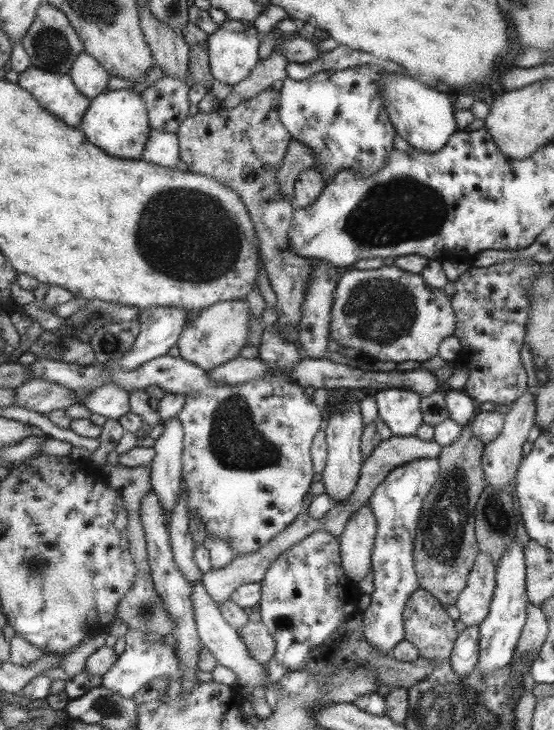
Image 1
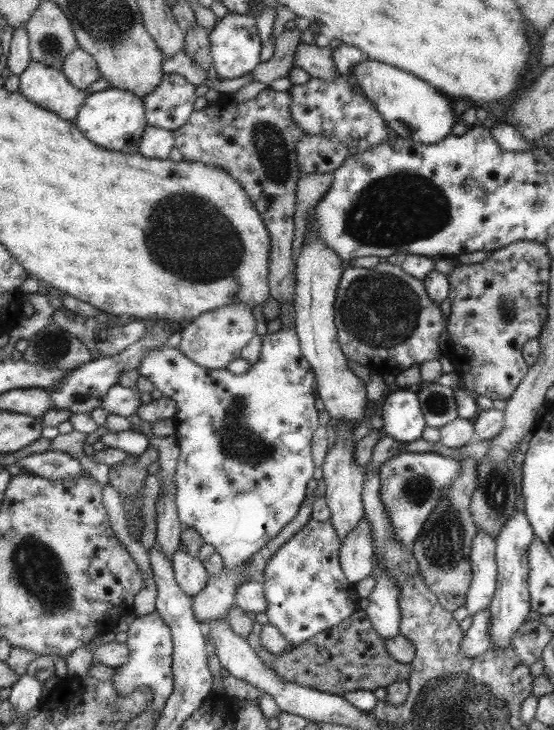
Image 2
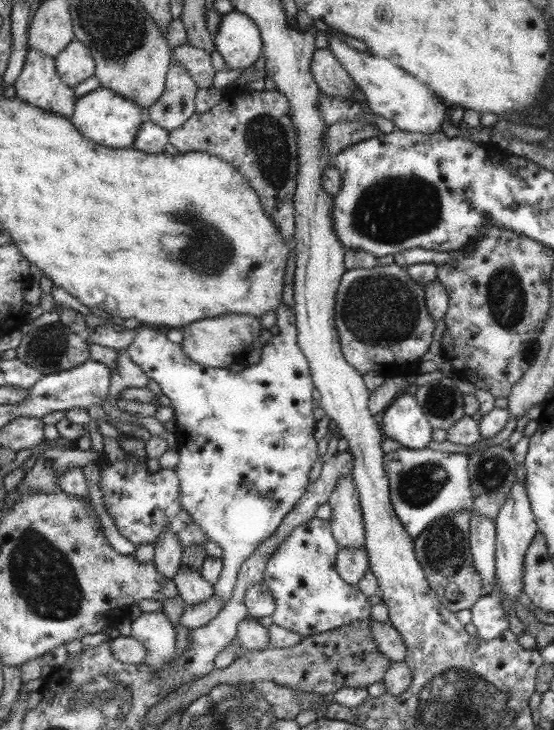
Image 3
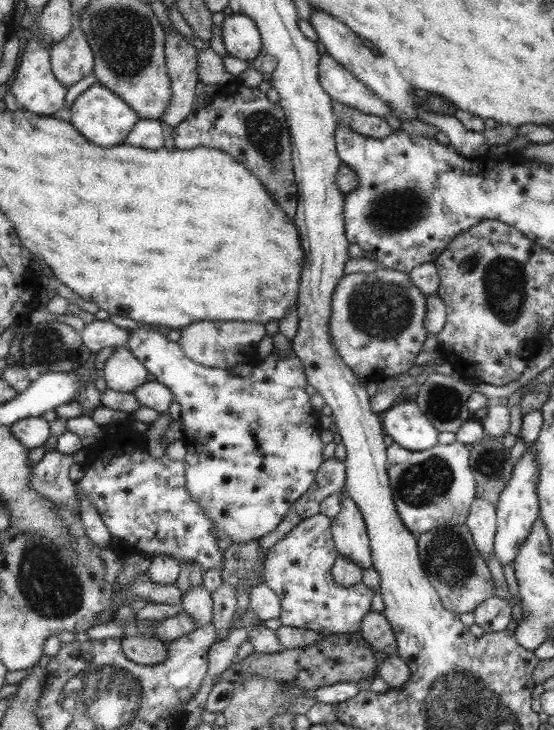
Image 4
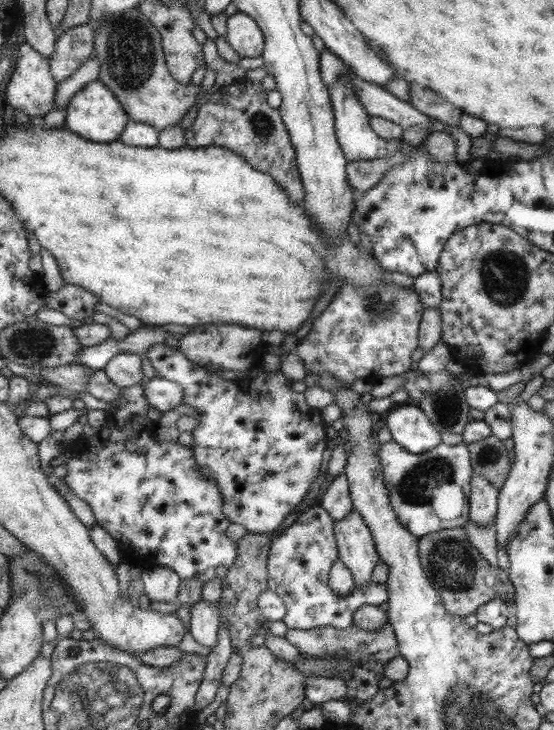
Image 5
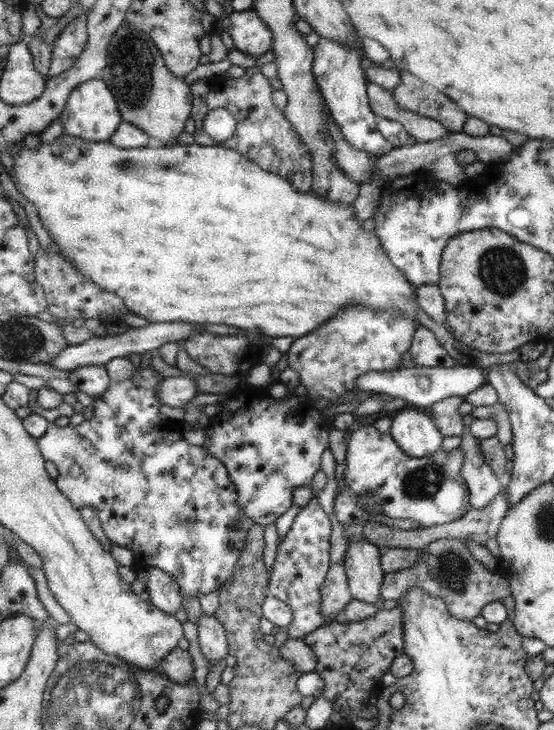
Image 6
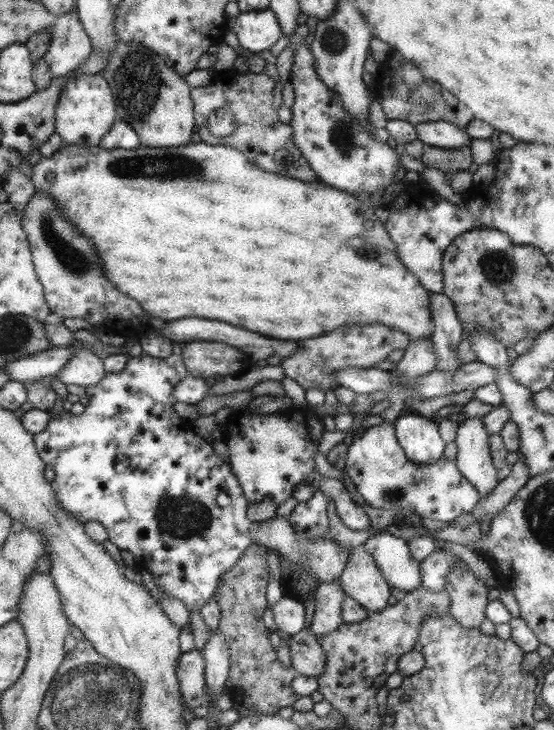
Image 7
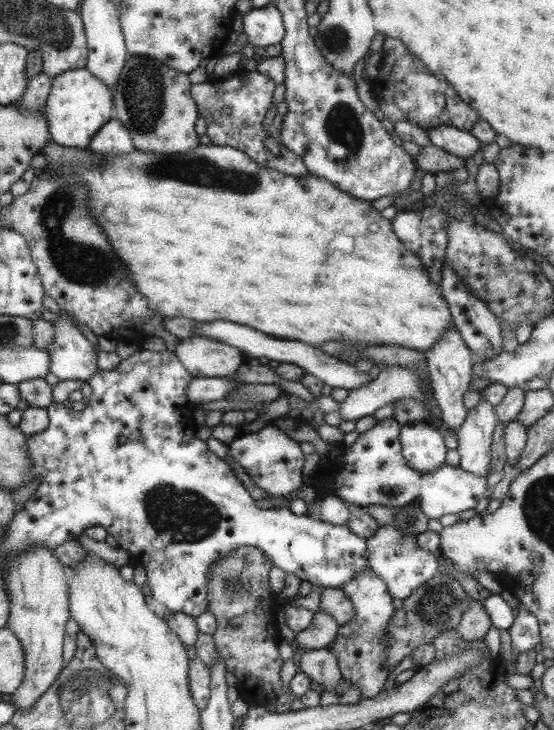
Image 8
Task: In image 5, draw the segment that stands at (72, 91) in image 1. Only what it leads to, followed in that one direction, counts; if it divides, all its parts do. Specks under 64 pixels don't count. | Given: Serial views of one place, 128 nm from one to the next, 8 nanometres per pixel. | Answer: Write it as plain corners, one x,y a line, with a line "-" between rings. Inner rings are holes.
26,42
19,47
16,66
6,86
5,95
8,101
8,108
14,107
28,116
41,115
43,117
55,108
55,97
57,97
59,92
59,82
55,80
50,62
50,58
36,52

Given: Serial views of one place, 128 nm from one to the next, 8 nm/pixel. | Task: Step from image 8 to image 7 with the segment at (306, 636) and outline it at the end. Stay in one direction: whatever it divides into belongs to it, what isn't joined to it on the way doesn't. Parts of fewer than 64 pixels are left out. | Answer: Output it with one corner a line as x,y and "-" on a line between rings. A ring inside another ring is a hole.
339,580
318,583
314,591
314,613
309,630
318,639
342,623
342,604
346,598

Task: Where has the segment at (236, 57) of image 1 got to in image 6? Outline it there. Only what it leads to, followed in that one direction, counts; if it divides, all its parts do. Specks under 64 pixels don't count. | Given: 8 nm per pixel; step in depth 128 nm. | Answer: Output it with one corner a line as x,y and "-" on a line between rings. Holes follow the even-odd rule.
253,9
219,14
218,19
239,52
258,58
273,47
270,28

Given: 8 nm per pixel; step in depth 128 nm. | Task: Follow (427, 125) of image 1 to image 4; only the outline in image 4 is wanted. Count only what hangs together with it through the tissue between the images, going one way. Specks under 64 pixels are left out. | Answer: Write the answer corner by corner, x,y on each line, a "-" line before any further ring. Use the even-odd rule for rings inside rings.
312,9
309,24
317,33
318,41
325,47
326,53
332,56
345,70
348,70
361,84
371,89
371,92
375,93
379,99
385,101
391,109
390,114
396,116
400,122
406,119
417,120
417,114
421,108
413,108
415,102
407,94
411,90
411,84
402,76
393,62
379,56
374,50
365,48
358,34
321,9

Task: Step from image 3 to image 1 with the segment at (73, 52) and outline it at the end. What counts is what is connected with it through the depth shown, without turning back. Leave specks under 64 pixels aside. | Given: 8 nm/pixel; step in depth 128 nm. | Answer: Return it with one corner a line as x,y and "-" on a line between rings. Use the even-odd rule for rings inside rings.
85,51
79,53
68,75
77,90
89,100
106,90
111,77
95,57
89,56

